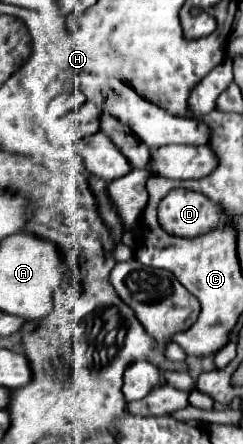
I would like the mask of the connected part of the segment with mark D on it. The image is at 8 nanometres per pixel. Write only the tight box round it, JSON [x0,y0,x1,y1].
[157,189,221,237]

